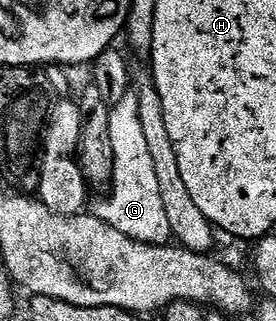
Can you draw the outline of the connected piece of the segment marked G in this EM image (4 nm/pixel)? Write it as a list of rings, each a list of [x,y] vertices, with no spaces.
[[[128,95],[120,99],[110,110],[112,119],[112,155],[114,156],[114,178],[110,180],[110,198],[102,205],[100,216],[108,227],[128,235],[145,245],[165,245],[172,234],[168,214],[164,211],[164,198],[160,195],[160,179],[156,179],[156,163],[148,151],[144,126],[140,123],[138,98]]]

